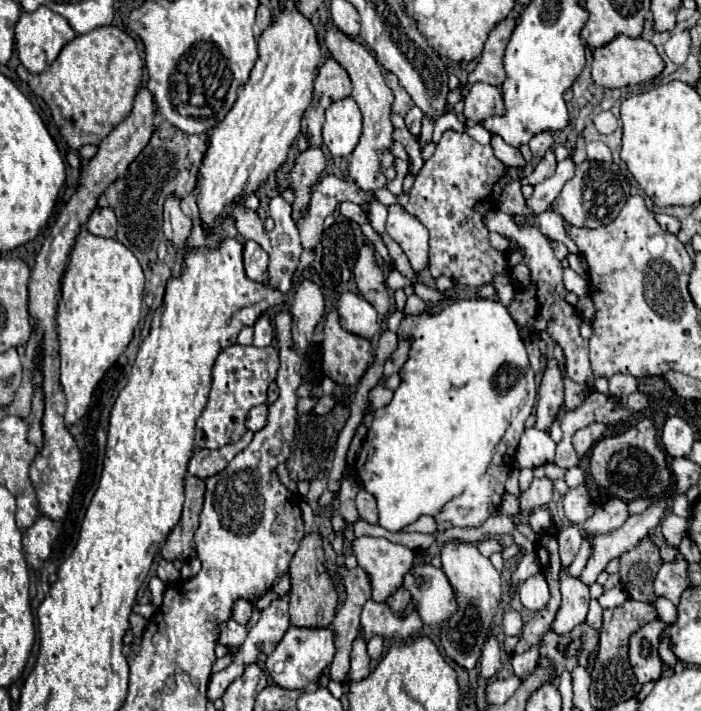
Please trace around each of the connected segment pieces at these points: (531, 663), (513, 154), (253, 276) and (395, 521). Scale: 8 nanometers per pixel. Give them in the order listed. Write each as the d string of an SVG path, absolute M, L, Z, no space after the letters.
M534 644L534 648L526 650L524 654L514 654L512 656L512 668L514 668L514 674L518 678L528 678L534 668L536 668L536 660L538 660L538 650L540 650L540 644Z
M492 140L492 148L494 148L494 156L498 160L502 160L506 166L512 166L518 170L522 170L526 166L522 154L516 152L512 146L508 146L504 140Z
M252 240L244 242L244 268L246 276L254 282L266 280L266 268L268 268L268 254Z
M484 298L484 300L462 300L462 302L456 302L452 306L446 306L438 314L404 316L404 320L402 320L402 324L398 328L398 336L400 338L406 338L406 336L412 338L410 358L408 358L408 362L400 370L402 384L394 392L392 402L388 406L384 406L384 408L374 412L374 420L372 420L372 426L370 426L370 432L368 432L368 438L366 438L366 450L368 450L366 458L362 460L362 464L356 464L356 474L358 474L364 490L370 492L376 498L376 502L378 502L378 524L384 526L390 532L400 532L404 526L416 522L424 514L436 518L440 512L460 512L460 514L452 514L450 516L448 528L458 524L458 520L460 520L460 526L482 526L486 522L486 518L500 508L500 500L502 500L502 494L504 494L504 482L508 478L508 476L496 476L494 472L500 472L500 470L492 468L490 464L492 464L492 460L500 462L500 466L502 464L504 466L512 464L512 458L514 458L514 452L516 452L516 442L520 438L520 432L524 430L524 420L530 414L526 408L530 406L530 402L534 398L534 388L526 380L530 364L528 364L526 348L524 348L524 342L520 338L518 326L512 320L512 316L508 314L504 304L500 304L498 300L486 300Z

